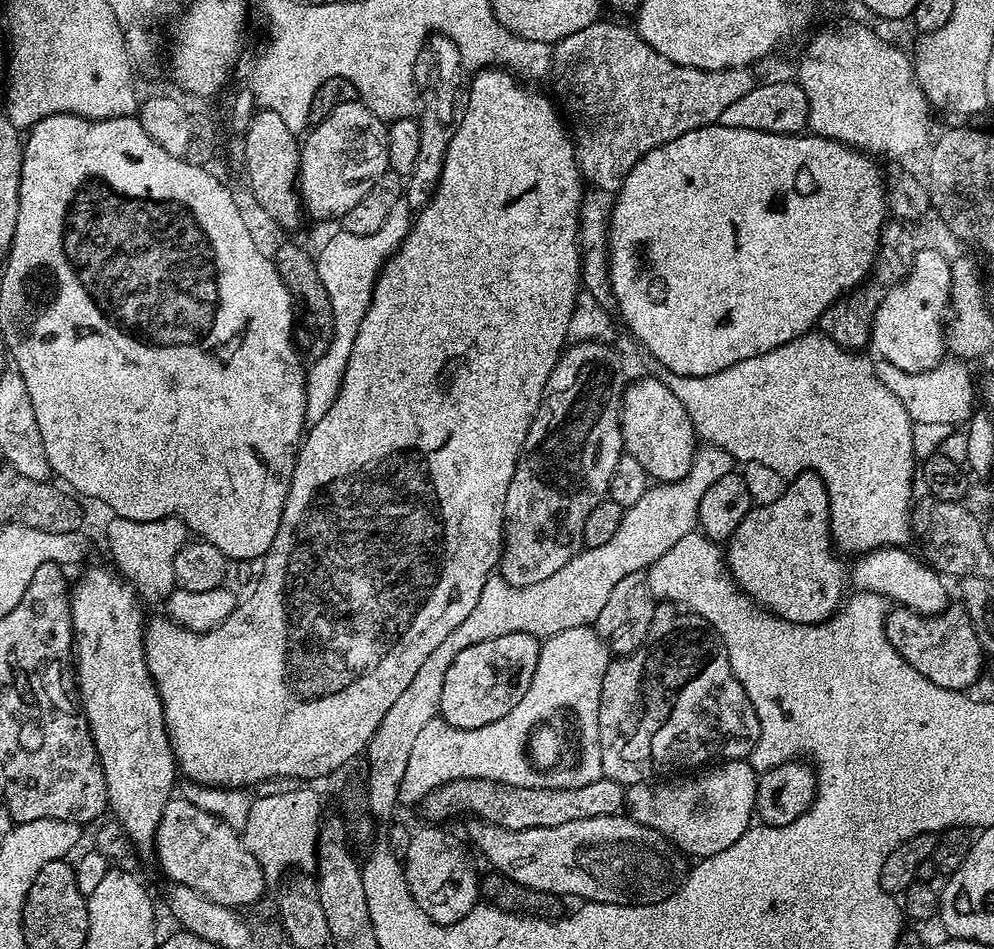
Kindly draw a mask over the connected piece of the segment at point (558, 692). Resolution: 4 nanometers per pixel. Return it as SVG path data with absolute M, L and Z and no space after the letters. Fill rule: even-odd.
M592 626L562 630L562 634L547 637L540 646L538 666L534 670L530 690L526 690L522 702L518 702L518 706L514 706L514 710L506 714L506 718L498 718L498 722L490 722L474 730L455 728L453 732L448 732L448 782L478 778L513 784L515 788L581 788L590 786L590 782L605 779L602 748L598 738L598 702L609 658L609 648L600 640ZM562 710L575 710L576 716L580 716L583 759L580 759L573 771L539 772L528 761L530 741L524 737L524 732L528 732L528 724L532 724L532 720L540 720L544 712Z

